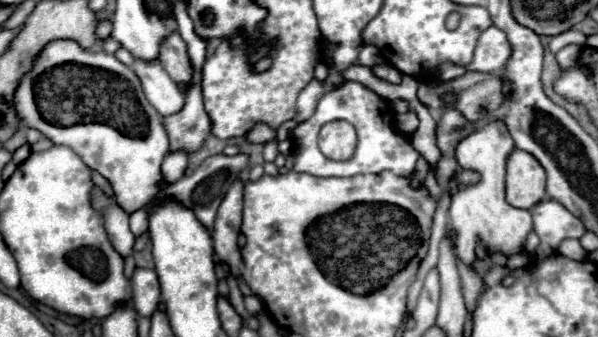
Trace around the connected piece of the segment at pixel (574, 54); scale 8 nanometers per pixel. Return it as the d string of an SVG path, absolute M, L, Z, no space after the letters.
M574 44L562 48L562 50L558 52L558 56L556 56L558 64L560 64L562 68L572 68L572 66L576 64L578 56L580 56L580 50L582 50L582 46L574 46Z

